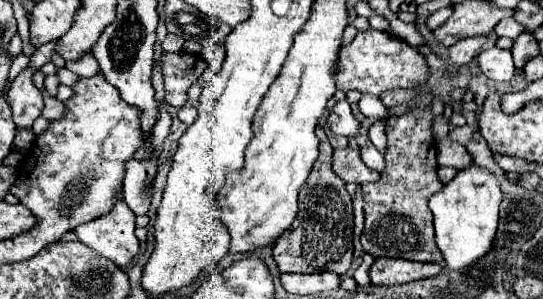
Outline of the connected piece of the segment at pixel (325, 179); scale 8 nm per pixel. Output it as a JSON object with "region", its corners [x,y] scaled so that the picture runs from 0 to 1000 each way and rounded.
{"region":[[[595,425],[580,431],[580,452],[587,452],[587,532],[580,538],[580,559],[573,585],[565,592],[565,612],[551,639],[551,712],[536,766],[529,766],[503,819],[503,866],[517,913],[639,913],[646,886],[650,853],[650,692],[646,659],[635,639],[635,605],[624,599],[610,572],[610,518],[613,492],[602,472],[602,452]]]}

